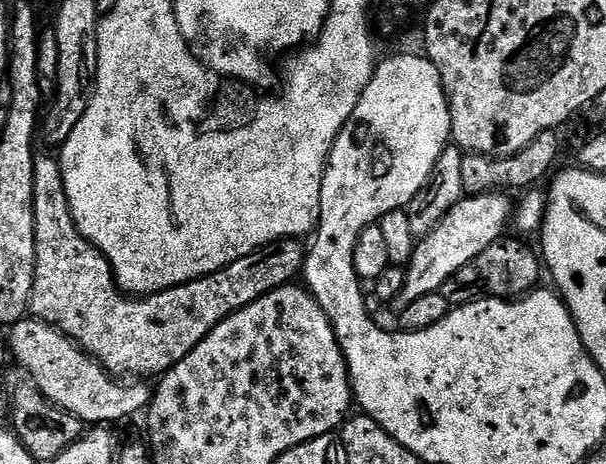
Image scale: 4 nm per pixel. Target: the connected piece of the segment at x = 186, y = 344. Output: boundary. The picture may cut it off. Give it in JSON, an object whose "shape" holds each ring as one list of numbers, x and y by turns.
{"shape":[[39,155,35,158,35,166,33,167,33,223,35,224,35,230,37,231,37,259,35,274,33,275,29,308,30,316,44,321,46,325,52,325,54,329,59,329,66,337,71,338,84,353,95,358,95,360,112,375,123,375,119,373,139,373,135,375,147,375,143,373,157,373,156,375,165,374,165,372,172,369,175,364,181,363,181,361,185,359,185,357,227,317,233,315,235,312,241,311,242,308,249,307,255,300,259,300,263,296,269,295,269,293,273,292,275,289,292,284,292,282,294,282,303,272,303,258,305,256,304,242,299,239,288,239,285,241,273,241,270,245,265,246,264,249,253,251,249,255,245,255,245,259,237,259,237,263,229,263,229,267,225,267,221,271,217,271,208,277,190,281,189,283,178,285,172,289,166,289,160,293,128,295,116,285,115,274,112,273,111,265,105,259,105,255,97,248,97,246,85,240,81,235,79,228,75,226,75,220,71,214,71,208,69,207,69,195,65,195,65,179,63,178,63,172,61,171,58,160,56,160,54,156,43,157,43,155]]}

